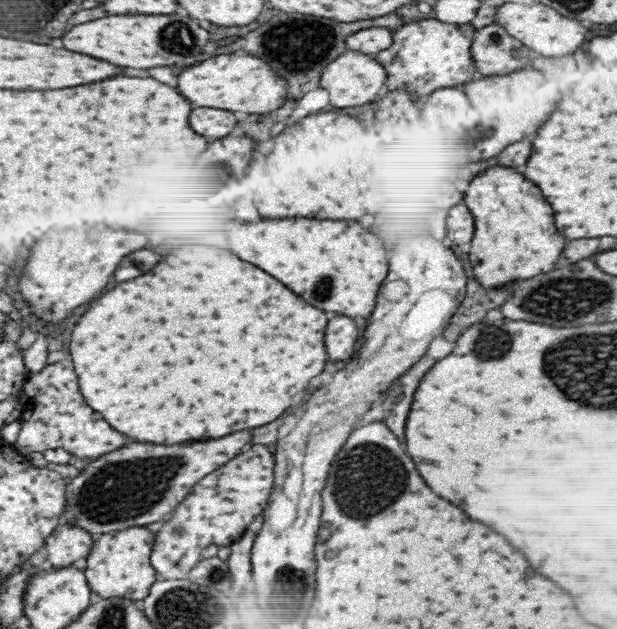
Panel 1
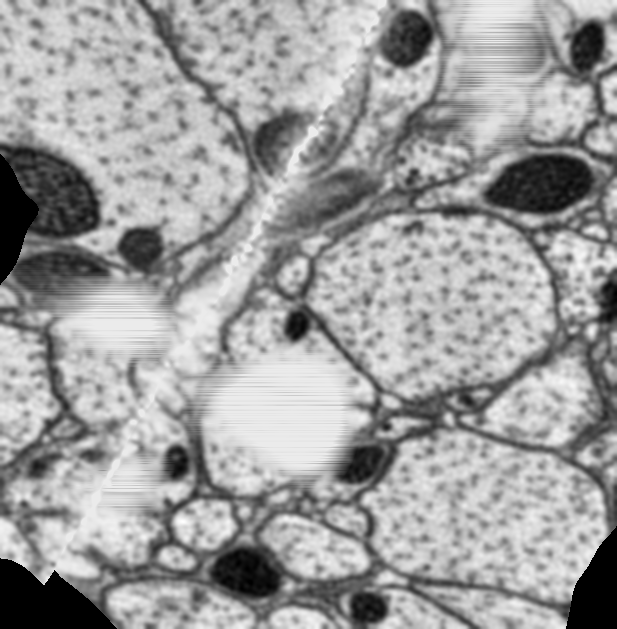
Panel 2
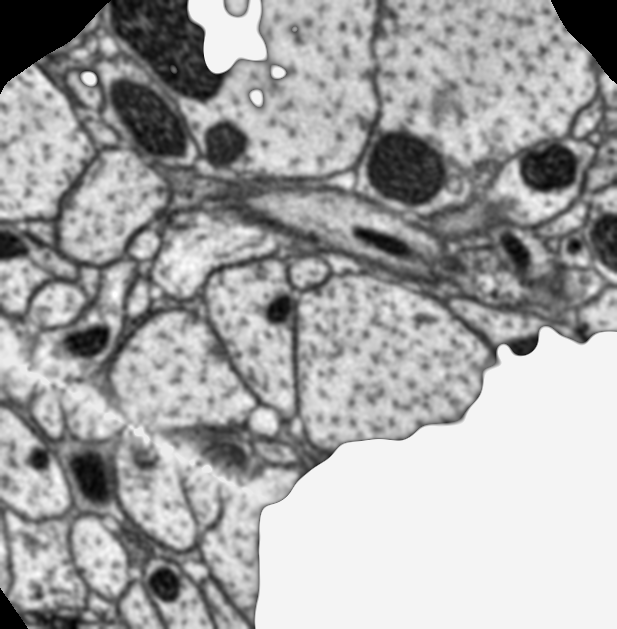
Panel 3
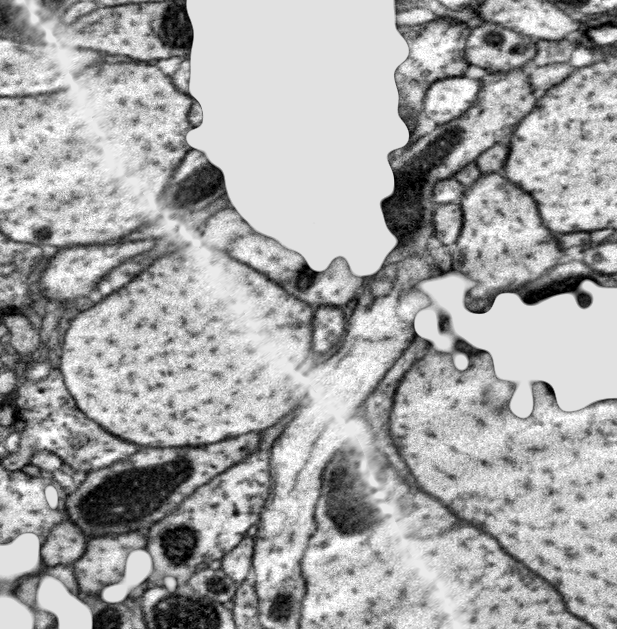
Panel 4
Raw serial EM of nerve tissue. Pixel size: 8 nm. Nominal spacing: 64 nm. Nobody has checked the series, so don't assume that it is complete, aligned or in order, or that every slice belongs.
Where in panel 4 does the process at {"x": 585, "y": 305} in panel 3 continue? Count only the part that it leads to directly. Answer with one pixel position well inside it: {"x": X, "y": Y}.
{"x": 115, "y": 567}

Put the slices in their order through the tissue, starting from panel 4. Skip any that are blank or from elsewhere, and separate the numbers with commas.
4, 1, 2, 3

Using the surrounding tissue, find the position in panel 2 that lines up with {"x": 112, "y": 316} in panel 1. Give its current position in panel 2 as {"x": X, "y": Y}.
{"x": 510, "y": 355}

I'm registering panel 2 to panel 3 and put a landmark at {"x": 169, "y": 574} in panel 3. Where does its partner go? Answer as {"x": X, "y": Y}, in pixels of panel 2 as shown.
{"x": 368, "y": 597}

